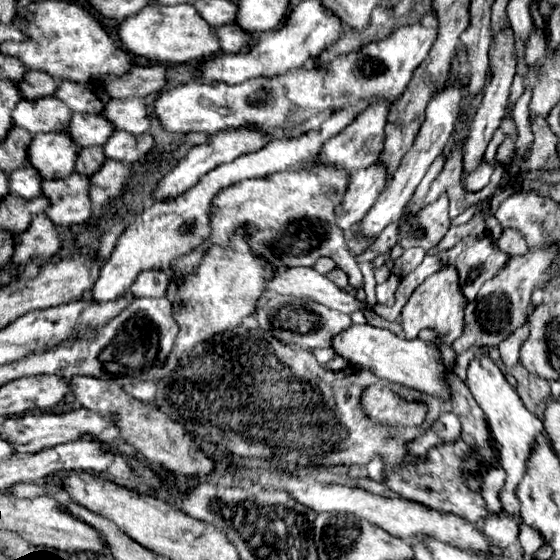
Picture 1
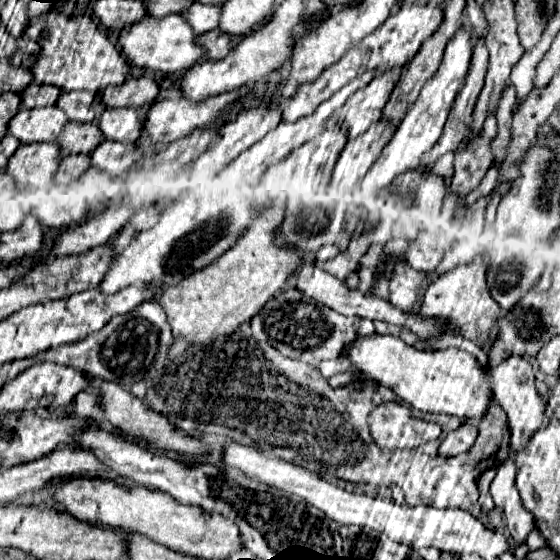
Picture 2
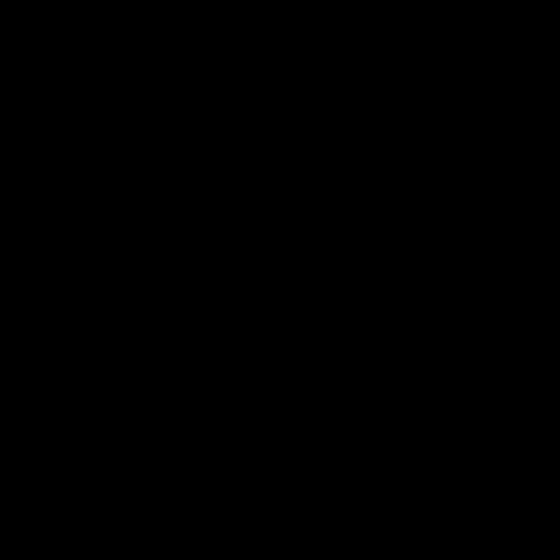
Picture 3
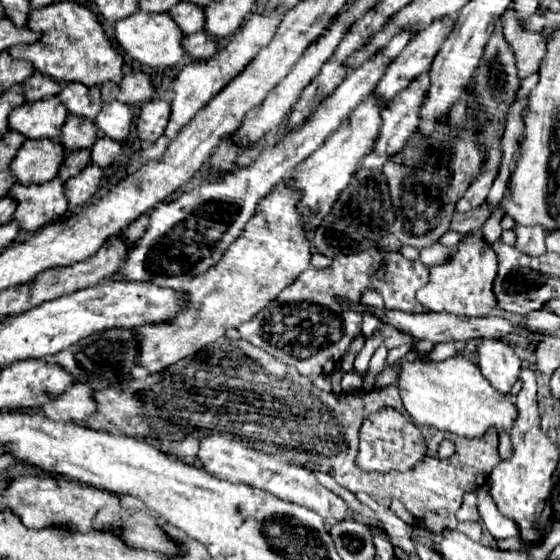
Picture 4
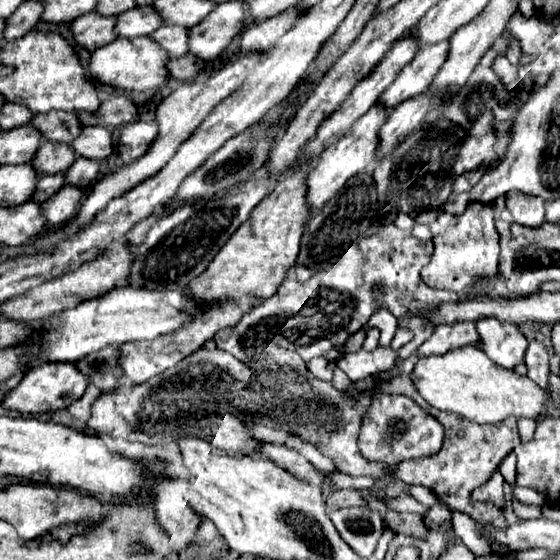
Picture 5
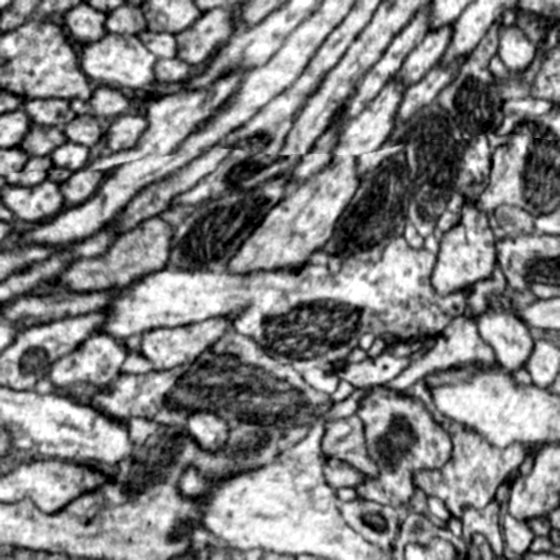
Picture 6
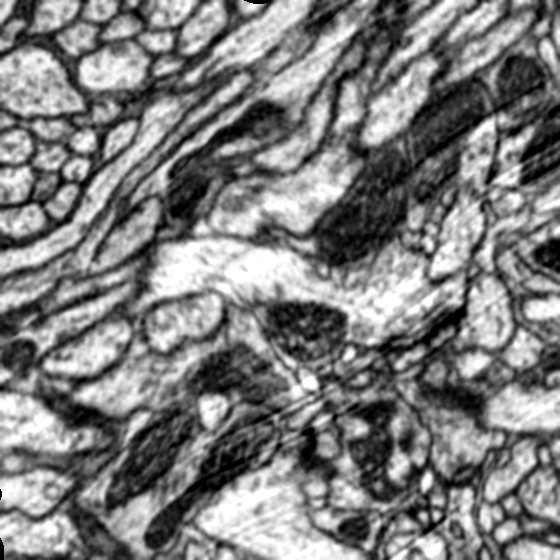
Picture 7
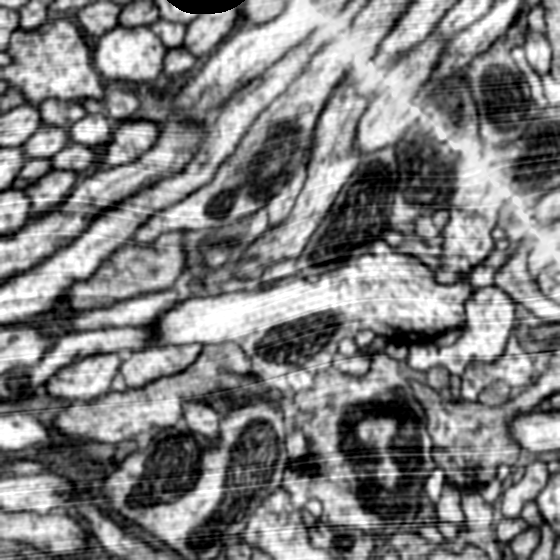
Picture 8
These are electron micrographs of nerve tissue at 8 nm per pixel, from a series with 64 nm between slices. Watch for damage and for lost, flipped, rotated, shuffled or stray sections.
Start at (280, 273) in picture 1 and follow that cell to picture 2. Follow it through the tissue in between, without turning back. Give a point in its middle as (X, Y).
(326, 289)

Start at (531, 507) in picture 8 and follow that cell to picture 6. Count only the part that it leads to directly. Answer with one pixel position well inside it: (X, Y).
(540, 527)

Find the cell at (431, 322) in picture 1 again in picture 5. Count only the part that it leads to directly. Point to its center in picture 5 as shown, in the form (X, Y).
(461, 258)

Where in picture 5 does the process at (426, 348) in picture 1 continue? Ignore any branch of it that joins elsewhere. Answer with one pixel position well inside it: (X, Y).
(466, 381)

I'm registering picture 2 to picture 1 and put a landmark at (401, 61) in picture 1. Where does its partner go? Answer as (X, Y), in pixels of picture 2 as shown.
(399, 45)

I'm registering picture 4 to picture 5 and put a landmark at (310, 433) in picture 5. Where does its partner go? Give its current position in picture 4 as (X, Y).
(306, 450)

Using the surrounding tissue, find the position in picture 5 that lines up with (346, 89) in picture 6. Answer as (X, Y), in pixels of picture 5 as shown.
(334, 104)

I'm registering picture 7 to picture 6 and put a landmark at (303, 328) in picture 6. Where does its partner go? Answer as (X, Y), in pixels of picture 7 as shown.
(300, 324)

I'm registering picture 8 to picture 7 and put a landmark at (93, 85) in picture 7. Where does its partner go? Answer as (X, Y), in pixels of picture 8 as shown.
(117, 69)

